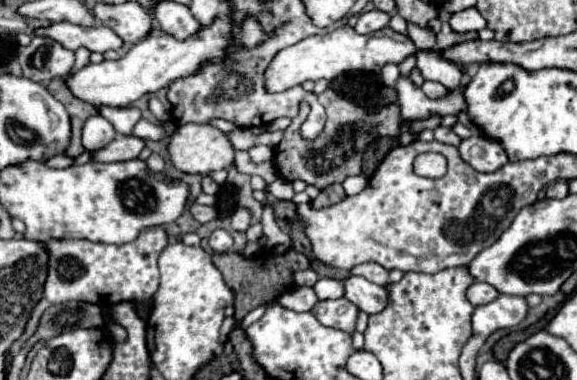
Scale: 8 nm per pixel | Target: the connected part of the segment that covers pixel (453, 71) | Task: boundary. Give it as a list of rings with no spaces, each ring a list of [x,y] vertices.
[[[418,50],[416,60],[418,60],[418,68],[424,76],[424,80],[436,80],[440,84],[444,84],[448,90],[458,88],[461,84],[462,69],[452,62],[442,60],[437,50]]]

